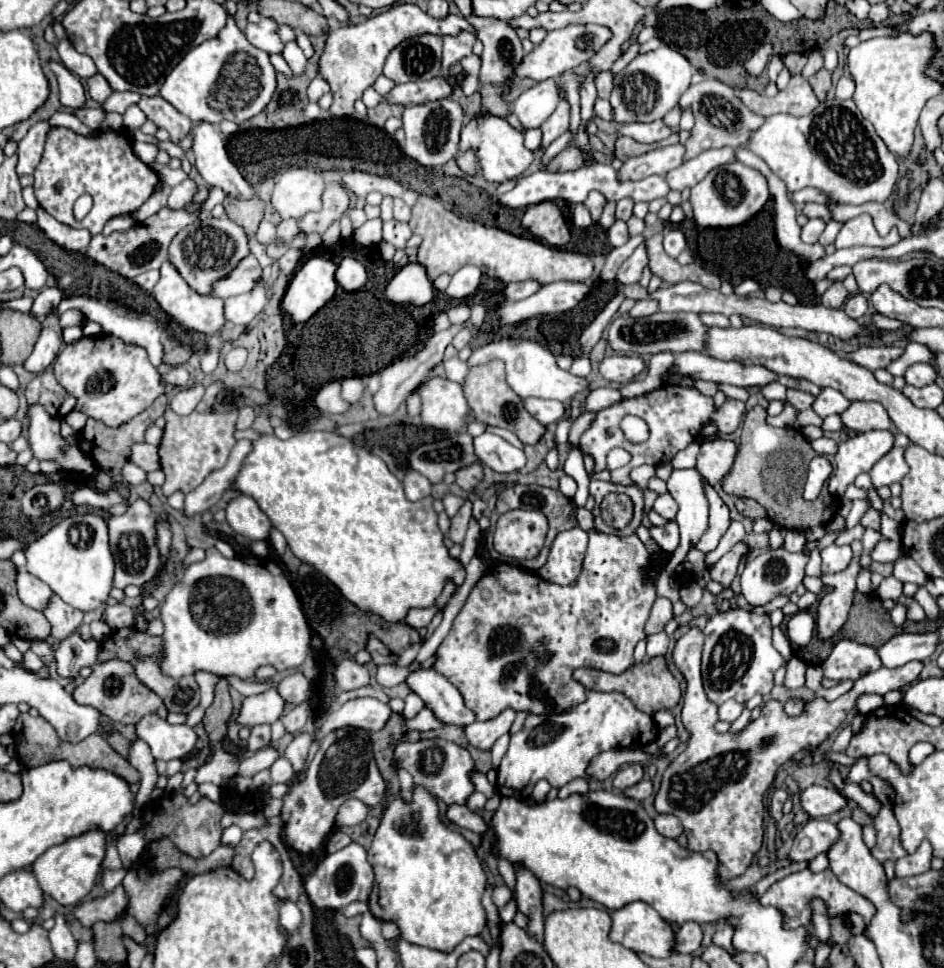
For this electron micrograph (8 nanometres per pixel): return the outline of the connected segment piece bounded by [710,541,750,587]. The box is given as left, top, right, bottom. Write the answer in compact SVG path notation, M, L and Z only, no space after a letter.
M740 541L736 543L712 569L710 569L710 577L718 583L722 583L724 587L730 587L734 577L736 577L736 571L738 571L738 565L740 565L740 559L746 557L750 553L750 547Z

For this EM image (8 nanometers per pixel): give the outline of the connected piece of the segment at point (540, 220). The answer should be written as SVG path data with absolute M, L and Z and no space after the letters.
M550 201L530 205L522 217L522 225L550 245L566 245L566 221L560 209Z

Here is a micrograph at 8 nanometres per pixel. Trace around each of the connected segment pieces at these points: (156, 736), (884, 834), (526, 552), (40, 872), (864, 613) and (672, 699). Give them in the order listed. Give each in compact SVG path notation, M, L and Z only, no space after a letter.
M158 715L142 717L136 725L136 735L148 743L154 759L162 761L184 759L198 739L188 725L170 725Z
M884 805L876 815L868 815L862 809L854 809L852 819L860 825L870 825L876 831L876 847L872 855L876 861L884 863L886 859L900 859L906 855L906 849L900 843L900 825L894 817L892 805Z
M508 511L496 523L494 549L500 555L532 559L542 549L546 531L548 519L540 511Z
M88 831L80 837L68 839L62 845L50 847L44 855L40 855L32 863L30 869L36 877L42 893L54 897L60 905L68 907L68 905L76 905L78 901L82 901L90 893L90 889L96 883L102 859L104 859L104 833L102 831Z
M856 593L854 605L850 609L848 621L844 625L844 637L866 643L870 647L880 647L890 637L902 633L904 627L896 627L882 607L882 601L876 593Z
M664 655L654 657L654 659L646 661L646 663L636 663L630 669L626 669L624 673L620 673L620 675L612 675L612 673L604 673L604 671L598 671L598 669L582 667L582 669L574 671L574 679L580 681L586 689L594 689L594 691L622 691L624 695L628 695L634 701L634 705L640 711L644 711L648 715L654 715L656 711L662 711L662 709L674 709L678 705L680 697L682 697L680 683L670 673Z

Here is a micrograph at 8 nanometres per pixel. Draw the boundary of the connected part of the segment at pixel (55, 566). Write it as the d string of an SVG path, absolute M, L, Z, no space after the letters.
M70 515L38 537L26 549L26 571L42 579L68 605L80 611L94 611L106 603L112 589L114 559L108 549L106 521L98 515Z

